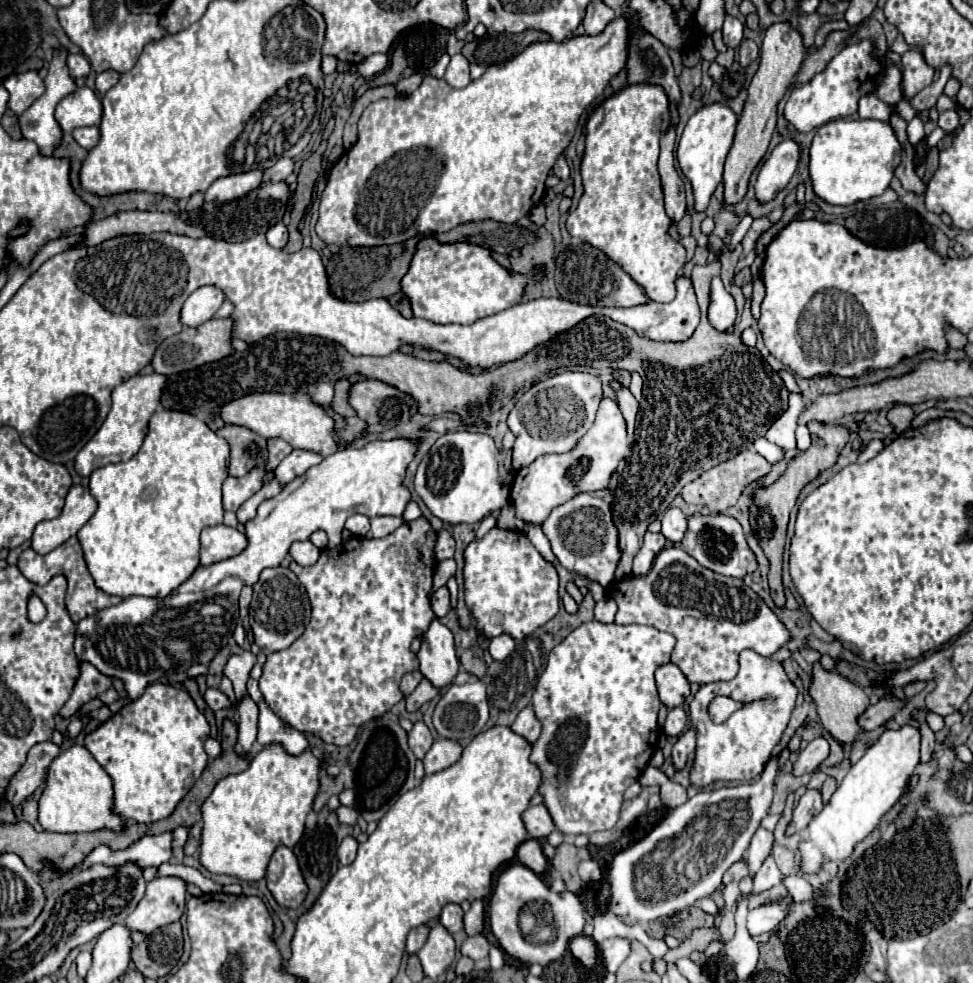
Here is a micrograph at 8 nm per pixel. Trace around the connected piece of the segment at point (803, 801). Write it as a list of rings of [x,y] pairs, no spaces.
[[[806,790],[806,794],[800,798],[798,806],[792,812],[792,820],[788,822],[786,836],[802,832],[820,814],[820,808],[822,808],[820,792],[818,790]]]

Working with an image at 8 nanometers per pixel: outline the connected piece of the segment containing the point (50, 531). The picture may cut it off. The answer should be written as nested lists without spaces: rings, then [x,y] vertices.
[[[72,486],[64,510],[58,518],[44,520],[36,526],[32,536],[32,550],[38,554],[48,554],[60,544],[64,544],[68,538],[76,536],[78,530],[92,518],[98,504],[88,488],[84,486]]]

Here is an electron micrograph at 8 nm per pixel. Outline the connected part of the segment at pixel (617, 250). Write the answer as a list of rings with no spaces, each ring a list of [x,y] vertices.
[[[630,84],[622,92],[606,98],[592,112],[586,124],[586,152],[580,164],[584,194],[574,214],[570,214],[566,220],[570,236],[580,238],[582,242],[592,244],[594,248],[600,248],[610,260],[620,264],[654,302],[670,302],[676,296],[676,280],[686,264],[684,246],[668,234],[672,218],[664,210],[664,194],[656,166],[660,138],[666,134],[668,128],[670,128],[668,96],[660,86]]]

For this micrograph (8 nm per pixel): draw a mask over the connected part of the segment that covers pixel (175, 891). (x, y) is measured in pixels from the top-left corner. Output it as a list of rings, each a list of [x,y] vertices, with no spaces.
[[[160,876],[154,878],[146,886],[146,896],[136,906],[136,910],[126,918],[126,926],[130,930],[140,930],[144,934],[154,932],[156,928],[178,922],[184,914],[186,892],[192,896],[201,896],[200,888],[186,884],[176,876]]]

